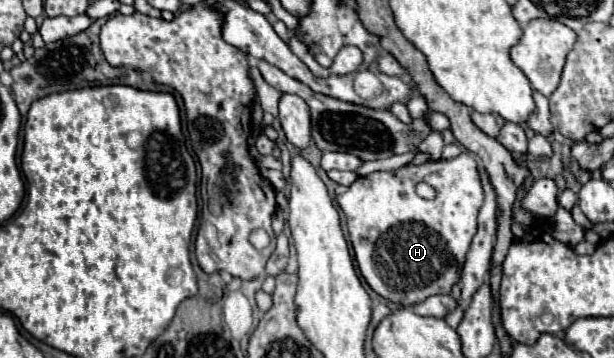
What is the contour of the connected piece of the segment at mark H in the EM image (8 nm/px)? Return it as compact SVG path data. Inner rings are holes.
M462 153L454 159L430 161L424 165L404 165L396 171L376 171L366 177L358 177L346 193L336 197L342 207L348 233L354 247L354 255L366 283L382 297L410 307L418 301L428 299L430 295L450 293L452 285L460 279L462 261L466 257L466 249L470 249L470 241L474 237L478 211L484 201L482 185L478 181L478 165L476 161ZM416 183L428 183L436 189L434 199L422 199L416 195Z

